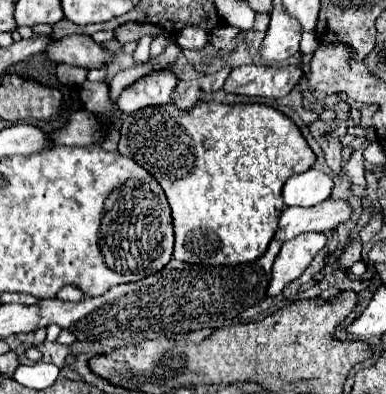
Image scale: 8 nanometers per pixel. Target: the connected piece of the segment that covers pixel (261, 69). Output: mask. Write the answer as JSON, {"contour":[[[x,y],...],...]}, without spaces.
{"contour":[[[243,65],[235,67],[227,77],[223,89],[227,93],[279,99],[293,91],[303,71],[299,67],[275,67],[275,65]]]}

